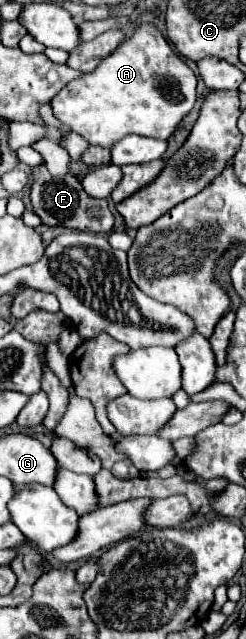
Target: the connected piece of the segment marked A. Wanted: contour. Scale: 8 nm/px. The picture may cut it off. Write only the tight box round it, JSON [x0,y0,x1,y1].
[52,24,196,148]

